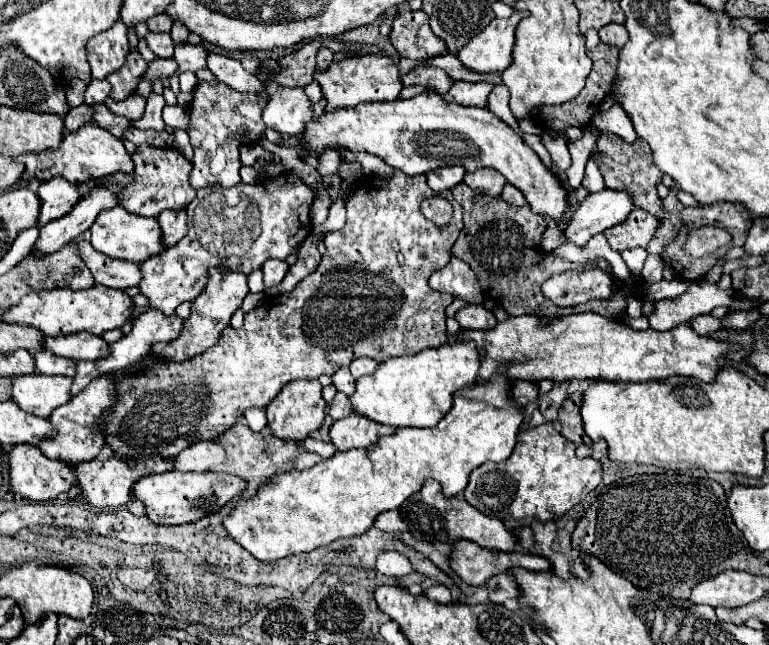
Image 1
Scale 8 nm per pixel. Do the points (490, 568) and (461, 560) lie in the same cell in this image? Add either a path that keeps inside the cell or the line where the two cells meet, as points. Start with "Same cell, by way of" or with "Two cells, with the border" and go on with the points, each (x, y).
Same cell, by way of (475, 564)

